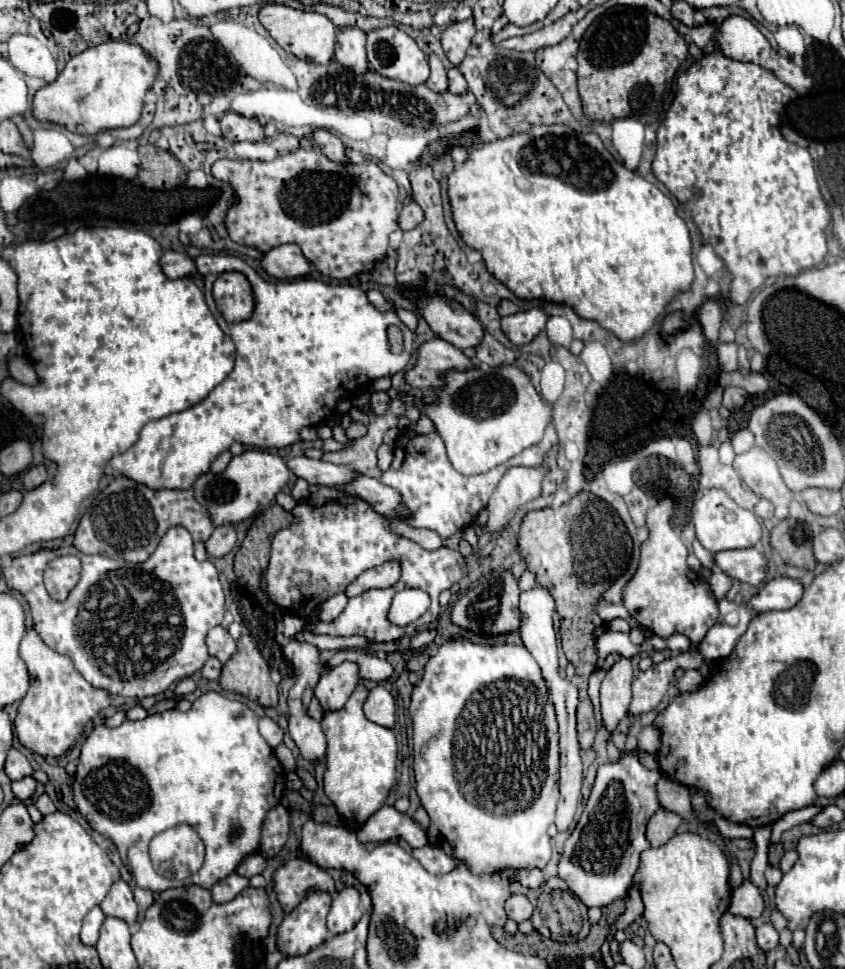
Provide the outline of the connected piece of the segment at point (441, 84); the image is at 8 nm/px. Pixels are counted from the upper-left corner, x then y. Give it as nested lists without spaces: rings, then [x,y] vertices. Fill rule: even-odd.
[[[430,54],[430,78],[426,82],[426,86],[434,92],[446,92],[448,90],[448,78],[446,78],[446,70],[442,66],[442,62],[438,60],[436,54]]]

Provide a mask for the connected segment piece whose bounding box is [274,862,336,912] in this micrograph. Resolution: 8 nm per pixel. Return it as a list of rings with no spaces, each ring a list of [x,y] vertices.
[[[286,862],[284,866],[278,868],[274,880],[276,880],[278,900],[284,912],[292,912],[310,888],[320,888],[330,894],[336,892],[332,876],[318,866],[312,866],[310,862],[306,864]]]

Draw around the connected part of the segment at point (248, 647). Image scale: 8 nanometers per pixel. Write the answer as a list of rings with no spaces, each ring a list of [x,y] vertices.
[[[246,630],[238,640],[238,652],[222,668],[220,686],[226,692],[246,696],[264,708],[274,708],[278,704],[278,690],[270,678],[270,668]]]

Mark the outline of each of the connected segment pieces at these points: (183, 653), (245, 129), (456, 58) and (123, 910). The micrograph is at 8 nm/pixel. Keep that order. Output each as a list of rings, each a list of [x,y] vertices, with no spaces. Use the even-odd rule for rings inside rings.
[[[170,528],[154,554],[142,564],[130,564],[126,560],[114,560],[108,556],[86,556],[70,546],[58,550],[40,550],[36,554],[14,558],[12,566],[4,570],[4,580],[10,590],[20,592],[30,604],[34,630],[44,640],[44,644],[58,654],[72,658],[76,670],[94,688],[108,690],[112,696],[158,696],[166,692],[172,682],[200,672],[204,662],[210,658],[206,634],[224,618],[224,592],[218,570],[210,560],[198,562],[194,558],[192,536],[186,532],[186,528]],[[62,552],[76,554],[82,560],[82,578],[72,594],[64,602],[58,602],[46,592],[42,572],[46,562],[62,556]]]
[[[226,114],[224,118],[220,118],[220,126],[228,142],[238,142],[238,140],[258,142],[266,138],[264,128],[262,124],[258,124],[256,118],[244,118],[240,114]]]
[[[472,20],[454,22],[454,24],[450,24],[444,30],[444,34],[442,34],[442,48],[444,48],[448,60],[454,66],[458,66],[464,60],[466,50],[470,46],[470,40],[472,40],[474,34],[476,34],[476,28],[474,28]]]
[[[120,880],[114,884],[114,888],[110,888],[106,900],[100,904],[102,906],[102,912],[106,916],[114,916],[114,918],[120,918],[128,924],[134,924],[136,922],[136,916],[138,916],[138,908],[136,908],[136,902],[134,902],[134,896],[132,896],[132,890],[130,886]]]

